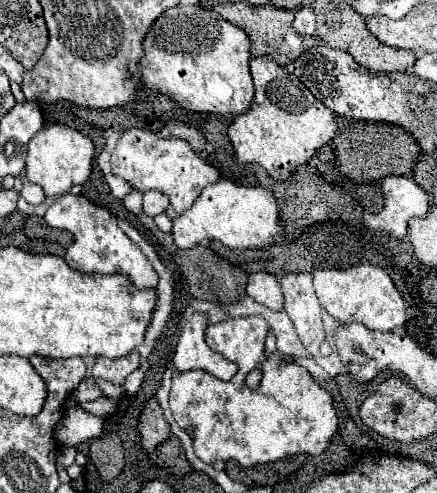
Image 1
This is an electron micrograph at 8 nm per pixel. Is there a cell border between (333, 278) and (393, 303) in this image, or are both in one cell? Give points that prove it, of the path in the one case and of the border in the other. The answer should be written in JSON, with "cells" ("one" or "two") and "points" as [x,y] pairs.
{"cells":"one","points":[[363,289]]}

